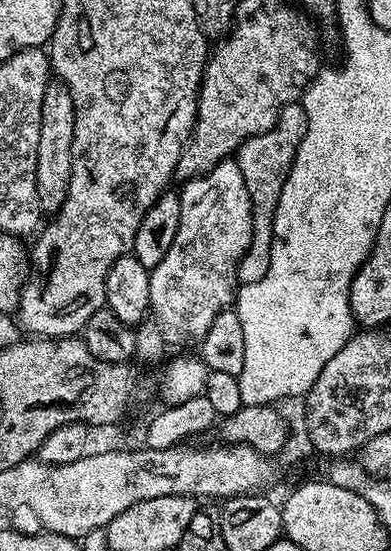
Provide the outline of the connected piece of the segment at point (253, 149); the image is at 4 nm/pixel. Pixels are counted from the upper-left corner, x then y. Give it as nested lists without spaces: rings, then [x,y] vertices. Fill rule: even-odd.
[[[300,103],[285,105],[278,121],[268,131],[245,141],[236,154],[240,167],[240,175],[244,175],[244,187],[248,187],[248,195],[252,203],[252,243],[248,251],[238,260],[238,284],[260,283],[264,275],[268,275],[270,266],[270,248],[274,238],[274,216],[276,203],[280,203],[280,191],[284,191],[284,183],[290,174],[292,163],[300,151],[300,143],[304,143],[304,135],[308,131],[308,115]]]

